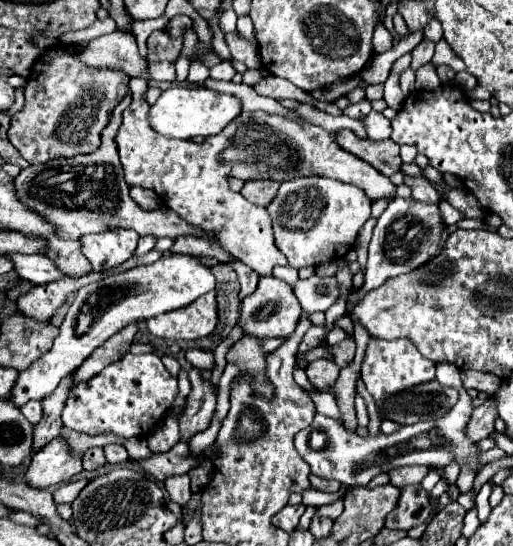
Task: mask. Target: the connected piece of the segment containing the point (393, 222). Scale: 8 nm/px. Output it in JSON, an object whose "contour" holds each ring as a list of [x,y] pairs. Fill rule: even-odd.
{"contour":[[[394,198],[390,200],[384,214],[378,218],[378,224],[374,228],[374,236],[368,246],[368,262],[366,262],[365,280],[362,288],[351,294],[346,301],[346,311],[351,310],[354,304],[358,303],[363,296],[382,286],[388,278],[408,274],[426,262],[430,258],[438,256],[444,250],[448,230],[446,222],[440,216],[438,204],[426,204],[418,202],[414,198]]]}

